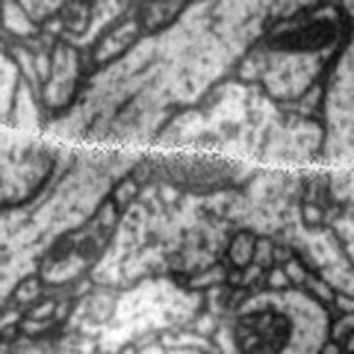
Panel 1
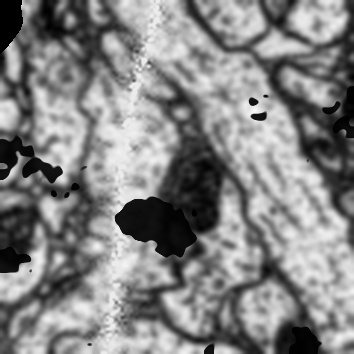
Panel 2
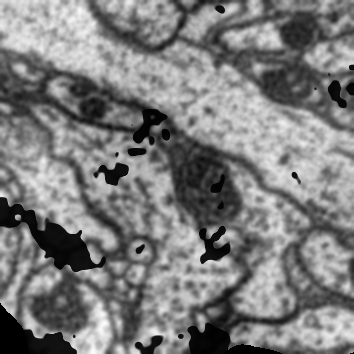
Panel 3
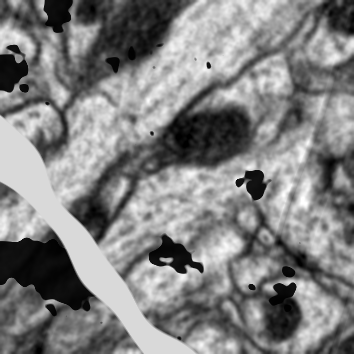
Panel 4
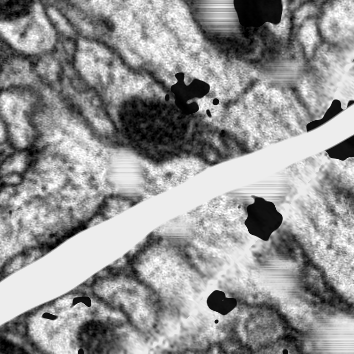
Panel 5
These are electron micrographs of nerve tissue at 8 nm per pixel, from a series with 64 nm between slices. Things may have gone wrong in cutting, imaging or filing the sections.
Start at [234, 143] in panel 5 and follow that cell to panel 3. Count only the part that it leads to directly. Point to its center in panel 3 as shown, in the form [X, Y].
[80, 100]

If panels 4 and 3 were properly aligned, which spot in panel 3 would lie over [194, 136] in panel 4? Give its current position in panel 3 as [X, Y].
[207, 172]

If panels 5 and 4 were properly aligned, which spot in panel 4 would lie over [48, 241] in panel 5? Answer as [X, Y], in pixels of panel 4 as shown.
[307, 262]

